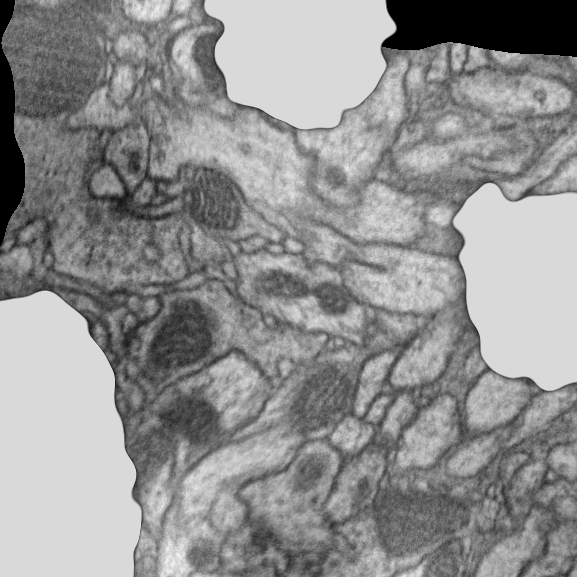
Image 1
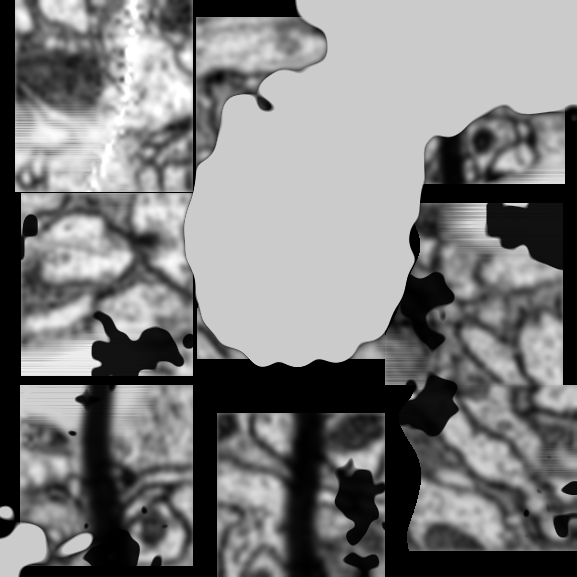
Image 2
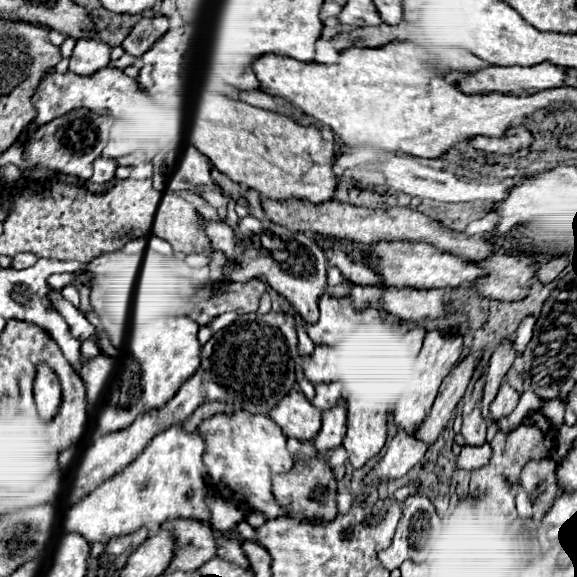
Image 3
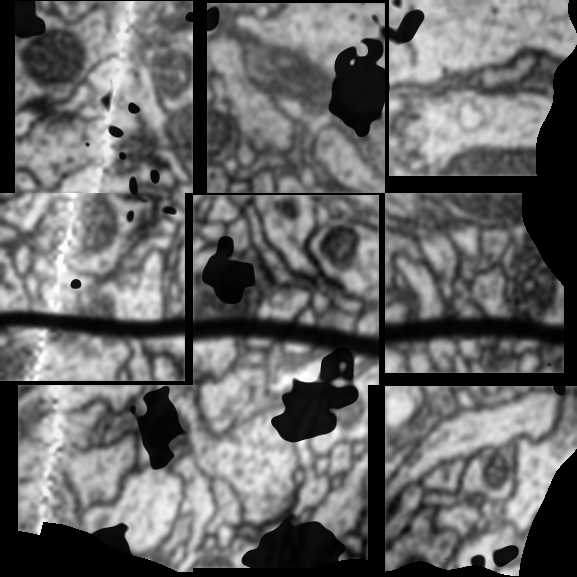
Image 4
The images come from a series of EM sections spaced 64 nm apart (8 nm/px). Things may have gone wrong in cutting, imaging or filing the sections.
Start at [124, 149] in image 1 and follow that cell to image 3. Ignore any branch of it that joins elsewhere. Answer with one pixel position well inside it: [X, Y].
[70, 143]

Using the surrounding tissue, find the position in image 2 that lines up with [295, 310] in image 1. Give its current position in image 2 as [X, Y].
[37, 469]

